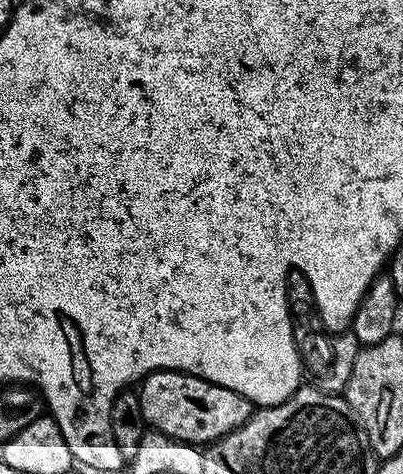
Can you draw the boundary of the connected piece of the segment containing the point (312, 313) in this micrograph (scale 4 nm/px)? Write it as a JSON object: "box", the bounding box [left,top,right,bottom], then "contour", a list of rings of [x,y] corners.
{"box":[286,272,360,396],"contour":[[[290,272],[286,279],[286,305],[294,322],[294,344],[298,348],[298,356],[302,359],[302,378],[309,387],[320,390],[324,394],[342,396],[348,386],[348,378],[352,378],[352,365],[356,363],[360,345],[352,334],[335,334],[327,332],[318,316],[318,307],[312,294],[312,286],[302,272]]]}

